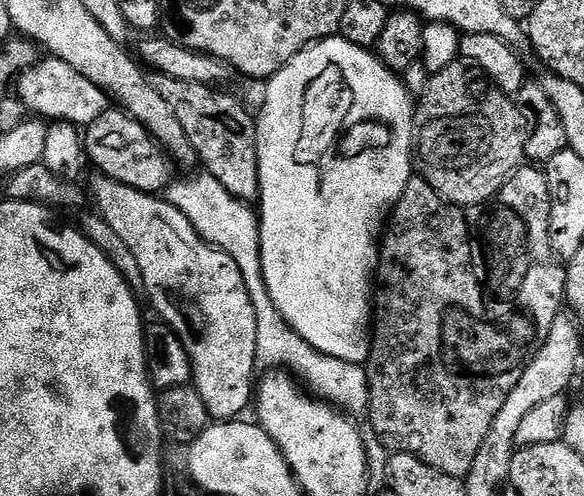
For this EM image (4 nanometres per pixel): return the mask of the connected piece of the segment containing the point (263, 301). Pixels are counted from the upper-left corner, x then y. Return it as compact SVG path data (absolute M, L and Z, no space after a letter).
M198 173L192 179L172 181L161 192L173 209L181 209L185 217L197 229L204 241L218 247L233 261L237 261L237 269L241 269L241 277L245 277L245 289L249 289L249 297L253 301L253 309L257 313L257 360L264 363L267 369L286 369L298 377L309 388L310 394L359 417L367 410L369 401L369 385L367 384L366 366L341 361L337 357L329 357L313 345L309 345L281 317L281 313L273 305L269 297L269 289L263 280L261 269L261 245L259 244L259 217L256 208L250 202L233 197L217 177L206 173Z

